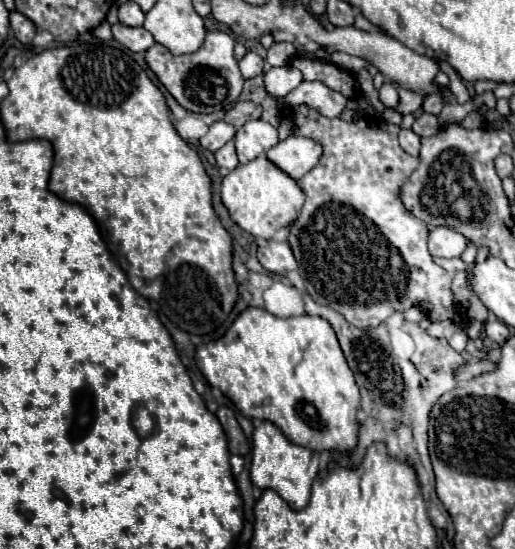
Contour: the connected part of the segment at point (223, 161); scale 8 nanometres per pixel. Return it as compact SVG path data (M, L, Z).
M232 140L216 152L216 162L220 168L228 168L228 170L234 170L238 166L238 156L236 156L236 148Z

